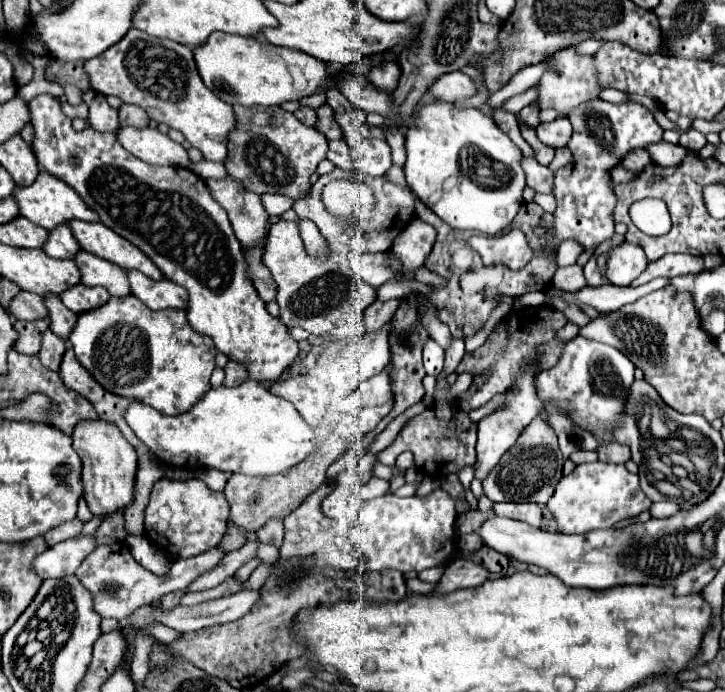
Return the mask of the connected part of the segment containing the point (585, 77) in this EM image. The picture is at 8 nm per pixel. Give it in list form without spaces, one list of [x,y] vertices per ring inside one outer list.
[[[566,47],[550,55],[546,61],[550,63],[550,67],[534,85],[538,97],[532,105],[536,105],[538,109],[554,109],[560,113],[560,117],[568,117],[570,111],[578,105],[600,97],[602,85],[598,79],[598,69],[594,67],[594,55],[582,55],[576,51],[576,47]]]

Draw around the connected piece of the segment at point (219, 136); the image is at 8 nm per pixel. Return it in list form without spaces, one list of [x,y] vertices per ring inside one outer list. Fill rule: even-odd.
[[[130,29],[100,57],[86,61],[84,71],[96,93],[116,95],[124,103],[142,107],[156,123],[166,123],[170,129],[180,131],[192,147],[204,153],[206,161],[222,163],[226,159],[226,139],[228,131],[234,129],[234,113],[228,103],[220,101],[202,83],[190,47],[170,39],[152,37],[138,29]],[[168,95],[174,95],[178,99],[172,99]]]

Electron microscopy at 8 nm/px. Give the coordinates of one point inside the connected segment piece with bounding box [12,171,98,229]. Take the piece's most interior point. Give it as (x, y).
(48, 202)

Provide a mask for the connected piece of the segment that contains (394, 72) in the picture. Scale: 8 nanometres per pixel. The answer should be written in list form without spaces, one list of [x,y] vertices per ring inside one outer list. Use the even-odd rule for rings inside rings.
[[[384,61],[378,67],[370,69],[370,83],[374,83],[378,89],[394,91],[400,79],[400,67],[396,61]]]

